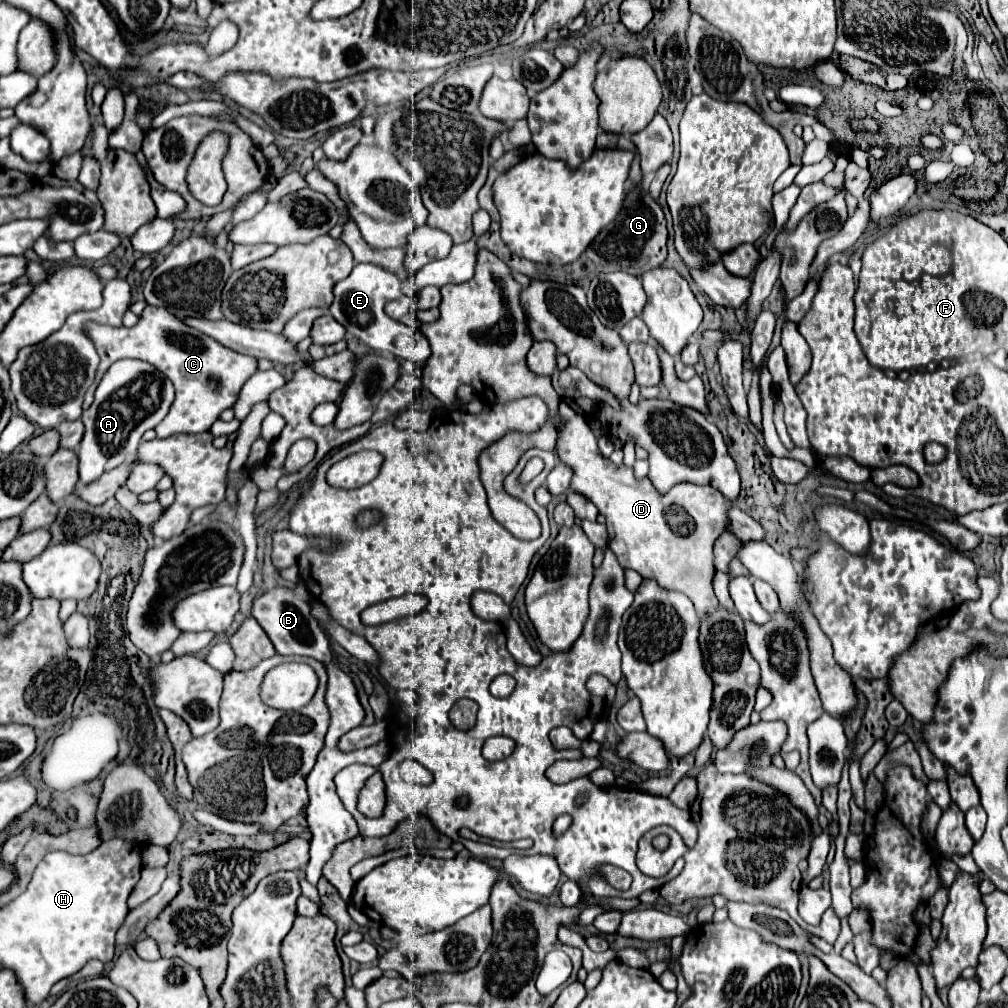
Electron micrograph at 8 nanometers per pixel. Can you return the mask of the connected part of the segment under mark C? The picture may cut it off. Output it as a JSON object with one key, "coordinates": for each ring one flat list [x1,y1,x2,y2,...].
{"coordinates":[[146,306,144,312,140,314,136,326,132,326,132,328,124,328,124,326,88,328,88,334,92,336,102,360,96,370,94,384,84,394,84,408,90,408,96,384,102,380,104,372,116,360,122,360,122,358,144,360,144,362,152,364,154,368,158,368,162,374,166,374,168,380,176,388,176,398,172,402,170,412,156,426,158,438,168,438,174,434,208,432,210,426,218,420,220,412,224,412,226,408,232,408,236,404,244,382,258,370,256,358,238,354,238,352,218,344,210,336,204,336,202,332,188,328,176,316,172,316,164,308,156,308,156,306]]}

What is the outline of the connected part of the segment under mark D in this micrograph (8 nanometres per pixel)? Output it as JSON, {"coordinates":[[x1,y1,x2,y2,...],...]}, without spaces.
{"coordinates":[[564,398,560,402,558,416,560,416,560,432,558,432,556,452,558,452,558,458,566,466,570,466,574,472,570,488,572,488,572,492,580,492,590,502,594,502,596,508,600,510,600,514,606,518,608,548,612,548,618,562,624,564,624,568,636,570,644,578,654,578,662,588,684,592,692,600,692,604,700,616,708,614,710,610,716,610,718,600,712,590,712,580,714,580,712,546,714,546,714,540,722,532,728,530,726,528,726,522,728,522,726,512,728,512,730,502,724,500,724,496,720,496,720,492,712,486,696,486,696,484,688,484,688,482,676,484,668,494,660,496,652,488,652,482,648,478,636,480,632,468,616,466,600,454,598,438,594,436,590,424,588,424,588,416,576,404,576,400]]}

